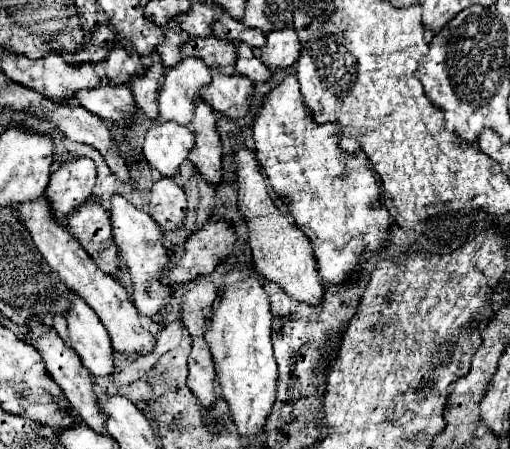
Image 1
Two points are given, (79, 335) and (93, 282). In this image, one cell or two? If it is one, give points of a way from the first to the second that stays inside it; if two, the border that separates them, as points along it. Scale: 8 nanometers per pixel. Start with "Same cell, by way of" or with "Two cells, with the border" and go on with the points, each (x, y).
Two cells, with the border (72, 293), (76, 292), (79, 298), (84, 299), (100, 318), (103, 326), (106, 327), (110, 334), (113, 351)

